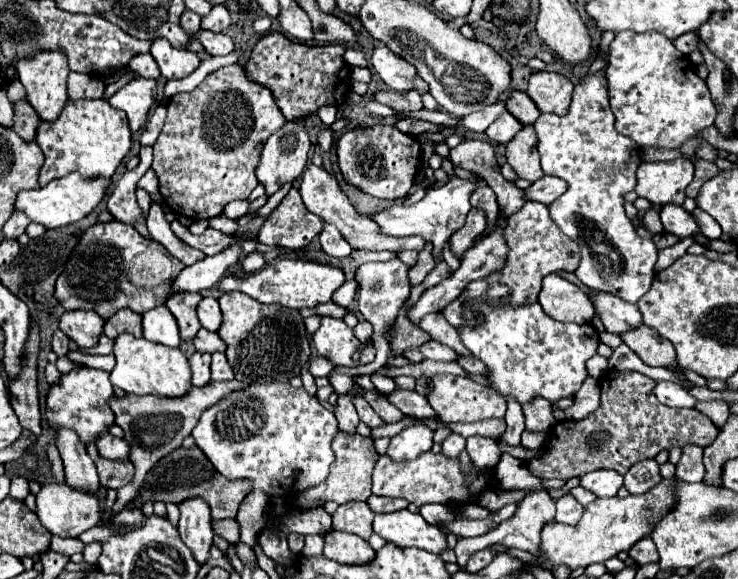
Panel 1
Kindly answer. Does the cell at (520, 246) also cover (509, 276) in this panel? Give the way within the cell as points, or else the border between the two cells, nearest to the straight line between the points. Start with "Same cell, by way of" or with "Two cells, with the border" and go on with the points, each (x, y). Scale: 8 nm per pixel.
Same cell, by way of (512, 261)

